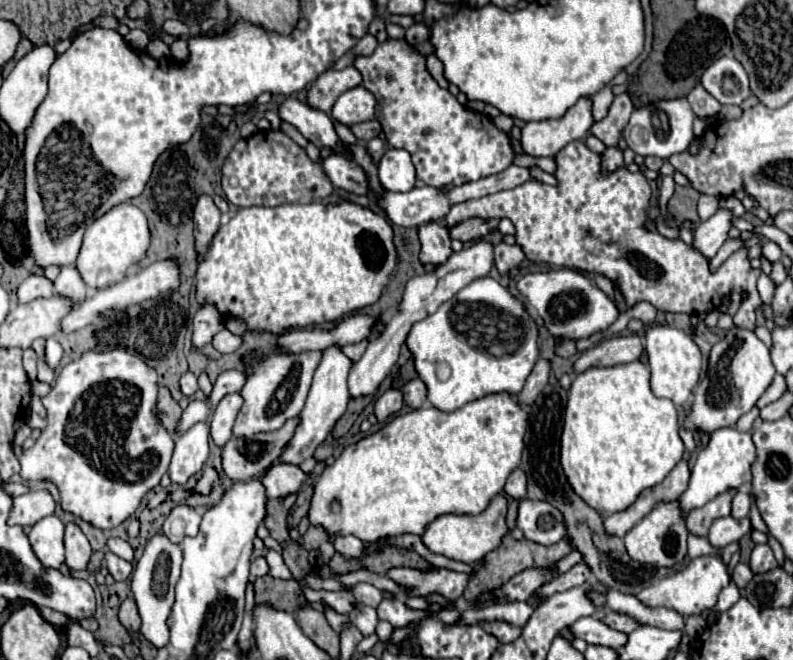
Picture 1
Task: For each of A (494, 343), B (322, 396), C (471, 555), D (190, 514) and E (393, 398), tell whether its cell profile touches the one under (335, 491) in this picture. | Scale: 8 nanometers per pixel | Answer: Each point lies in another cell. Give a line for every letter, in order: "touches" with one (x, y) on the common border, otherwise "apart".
A: touches (471, 401)
B: apart
C: touches (460, 513)
D: apart
E: touches (392, 417)

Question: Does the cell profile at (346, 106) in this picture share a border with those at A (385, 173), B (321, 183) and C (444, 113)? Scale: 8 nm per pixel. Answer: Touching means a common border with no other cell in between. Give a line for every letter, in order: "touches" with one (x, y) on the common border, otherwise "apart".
A: apart
B: apart
C: touches (374, 97)

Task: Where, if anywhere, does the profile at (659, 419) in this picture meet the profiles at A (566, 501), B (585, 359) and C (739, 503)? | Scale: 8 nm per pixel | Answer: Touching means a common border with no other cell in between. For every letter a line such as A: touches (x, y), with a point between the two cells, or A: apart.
A: touches (562, 466)
B: touches (607, 366)
C: apart

